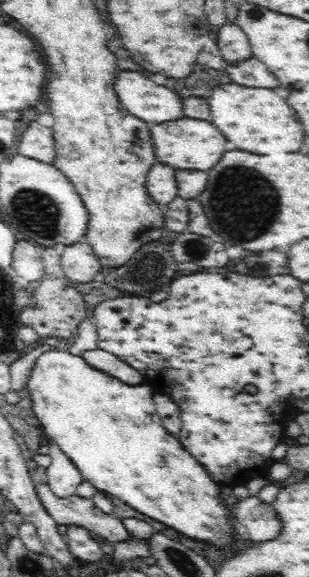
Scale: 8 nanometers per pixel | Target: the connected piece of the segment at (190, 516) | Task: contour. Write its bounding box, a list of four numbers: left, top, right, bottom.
[23,346,234,550]

